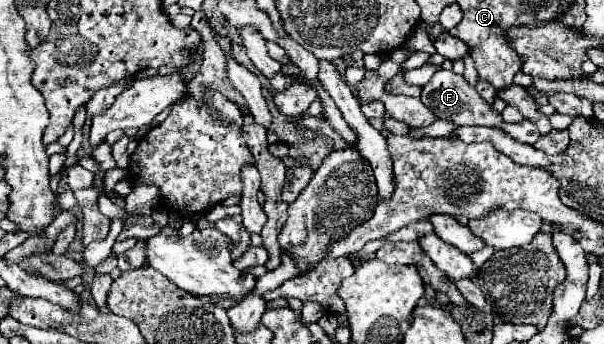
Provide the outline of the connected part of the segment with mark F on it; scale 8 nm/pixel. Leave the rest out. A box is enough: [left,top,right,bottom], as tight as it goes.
[420,70,506,128]

